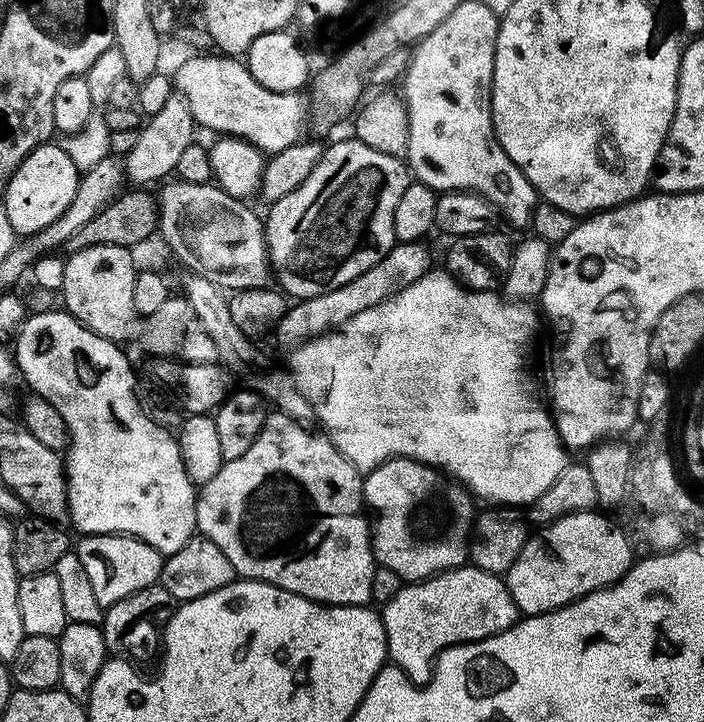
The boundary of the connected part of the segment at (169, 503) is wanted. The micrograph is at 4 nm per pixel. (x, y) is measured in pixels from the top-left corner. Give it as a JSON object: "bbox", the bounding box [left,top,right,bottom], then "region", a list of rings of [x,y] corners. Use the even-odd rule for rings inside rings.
{"bbox":[14,310,198,558],"region":[[[66,310],[56,311],[37,312],[28,316],[19,335],[14,340],[14,343],[16,343],[16,348],[14,347],[14,359],[23,381],[25,378],[29,386],[36,391],[33,393],[39,399],[45,400],[50,406],[54,406],[54,410],[58,410],[58,414],[62,414],[62,422],[66,422],[68,447],[66,449],[66,455],[63,457],[63,462],[64,475],[68,482],[67,519],[69,521],[72,520],[73,526],[77,528],[77,533],[80,534],[97,536],[98,534],[114,534],[116,532],[119,536],[137,536],[140,540],[145,540],[150,546],[154,546],[154,550],[158,550],[161,556],[167,558],[170,554],[182,550],[182,546],[186,546],[186,542],[192,539],[194,533],[197,531],[196,498],[198,488],[186,474],[186,466],[182,462],[182,454],[180,453],[180,441],[169,429],[154,423],[144,413],[143,408],[140,406],[138,387],[136,388],[136,372],[132,369],[132,364],[128,361],[127,354],[120,349],[123,347],[115,340],[107,340],[98,334],[94,334],[86,325],[74,319]]]}

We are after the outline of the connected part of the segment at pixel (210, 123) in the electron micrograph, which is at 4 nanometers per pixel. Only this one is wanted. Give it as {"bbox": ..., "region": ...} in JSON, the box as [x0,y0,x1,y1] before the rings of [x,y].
{"bbox":[174,54,310,154],"region":[[[194,54],[198,56],[192,56],[189,60],[184,60],[180,64],[180,69],[177,70],[176,76],[174,72],[174,88],[179,95],[184,97],[186,106],[190,108],[190,114],[193,121],[197,125],[200,124],[204,128],[209,128],[210,131],[216,132],[220,136],[237,136],[240,140],[250,142],[255,146],[259,152],[265,154],[271,154],[278,150],[286,150],[286,146],[297,143],[301,139],[300,131],[304,128],[304,119],[307,121],[310,116],[310,104],[303,100],[303,95],[300,92],[275,92],[274,90],[266,90],[266,86],[262,86],[257,80],[250,74],[247,63],[243,59],[233,58],[227,54],[215,54],[216,56],[204,56],[208,54]]]}

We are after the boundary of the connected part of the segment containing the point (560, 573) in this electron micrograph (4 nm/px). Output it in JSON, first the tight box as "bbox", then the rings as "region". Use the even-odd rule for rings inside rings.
{"bbox":[506,510,634,616],"region":[[[589,510],[587,512],[575,512],[569,516],[563,516],[562,518],[558,518],[556,521],[554,521],[553,524],[545,524],[539,530],[533,531],[536,533],[534,533],[533,536],[531,533],[531,535],[525,539],[520,553],[516,558],[514,558],[514,562],[509,566],[506,573],[506,583],[508,589],[510,590],[510,598],[514,598],[517,613],[523,614],[524,616],[537,616],[538,614],[553,612],[562,606],[573,604],[575,600],[582,598],[586,594],[597,592],[599,588],[608,588],[611,584],[617,584],[624,577],[624,575],[627,574],[628,569],[631,568],[634,563],[634,553],[632,551],[632,547],[630,546],[630,542],[626,538],[623,528],[617,526],[615,523],[613,523],[613,521],[612,525],[606,517],[599,516],[598,513],[599,511]]]}

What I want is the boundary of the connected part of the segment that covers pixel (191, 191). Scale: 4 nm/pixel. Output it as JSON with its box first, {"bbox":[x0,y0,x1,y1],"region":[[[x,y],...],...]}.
{"bbox":[156,178,273,292],"region":[[[172,178],[161,183],[159,188],[156,196],[156,212],[160,215],[159,239],[168,243],[169,250],[188,267],[191,275],[206,278],[206,282],[214,282],[232,292],[266,288],[273,283],[264,221],[261,213],[256,213],[248,202],[231,196],[215,182],[199,184]]]}

